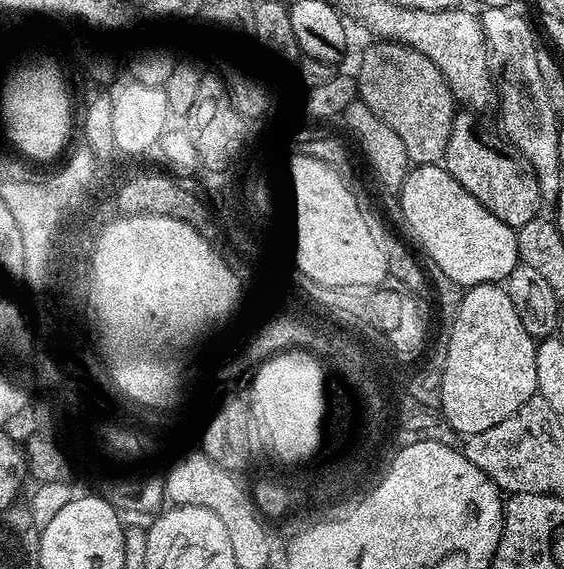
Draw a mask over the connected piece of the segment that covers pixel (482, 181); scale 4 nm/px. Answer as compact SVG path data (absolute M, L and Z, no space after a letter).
M461 111L453 117L452 136L445 151L444 168L449 171L451 178L455 178L455 182L459 182L459 186L463 186L463 190L471 193L487 210L491 210L495 218L510 224L514 230L522 228L542 211L543 197L533 169L520 155L504 156L499 149L484 144L473 129L474 113Z

